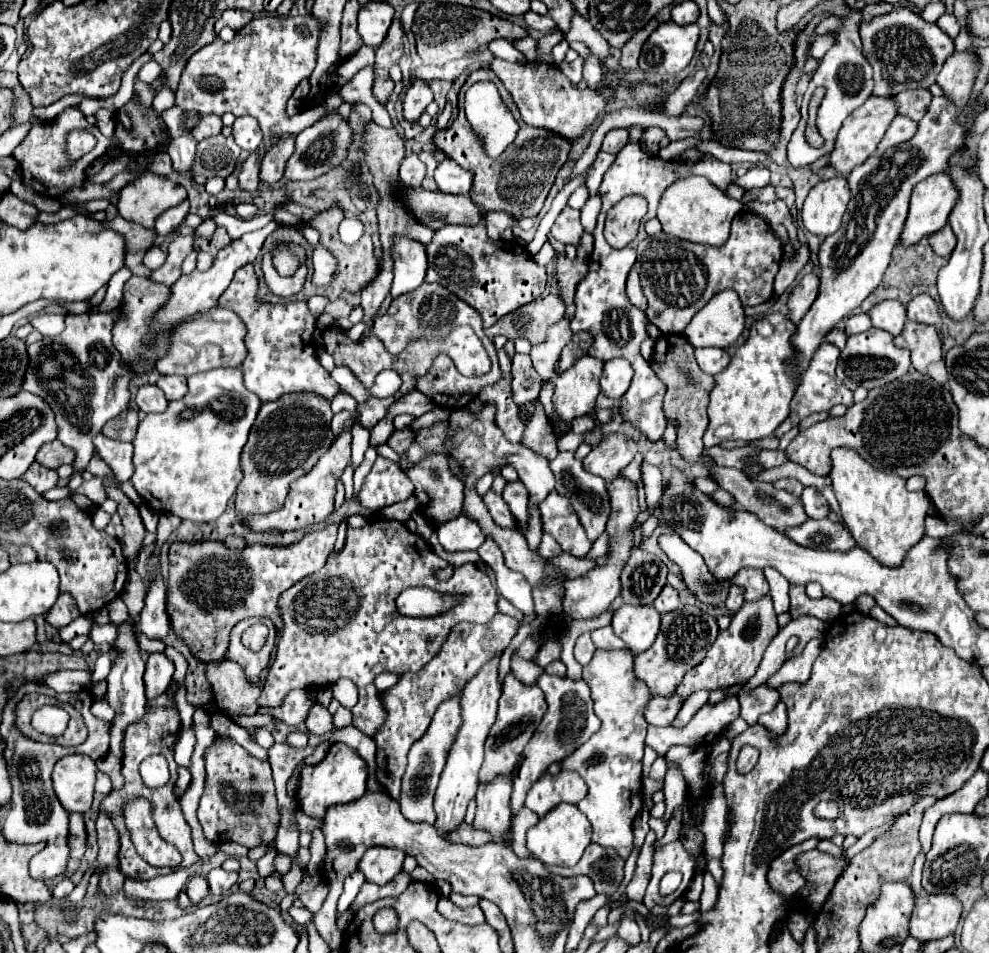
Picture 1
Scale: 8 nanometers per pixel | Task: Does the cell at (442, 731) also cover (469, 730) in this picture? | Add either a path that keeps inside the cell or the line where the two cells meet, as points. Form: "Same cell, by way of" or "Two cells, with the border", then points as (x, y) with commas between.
Two cells, with the border (436, 811), (433, 809), (433, 799), (436, 795), (448, 752), (452, 747), (456, 734), (459, 733), (461, 724), (461, 695)

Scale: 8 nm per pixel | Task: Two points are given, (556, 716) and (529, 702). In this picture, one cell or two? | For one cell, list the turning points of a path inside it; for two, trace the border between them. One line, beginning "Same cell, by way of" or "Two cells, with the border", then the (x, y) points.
Two cells, with the border (512, 774), (519, 766), (524, 748), (535, 734), (536, 728), (540, 725), (545, 711), (547, 711), (544, 691), (536, 683)

